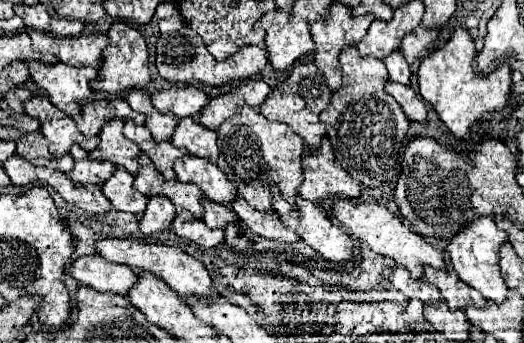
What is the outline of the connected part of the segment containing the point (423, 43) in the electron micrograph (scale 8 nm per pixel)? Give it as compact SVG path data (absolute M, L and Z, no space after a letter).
M422 25L416 31L412 31L410 35L406 35L402 41L402 53L408 61L408 65L422 61L428 55L428 51L436 39L438 39L438 31L422 27Z

